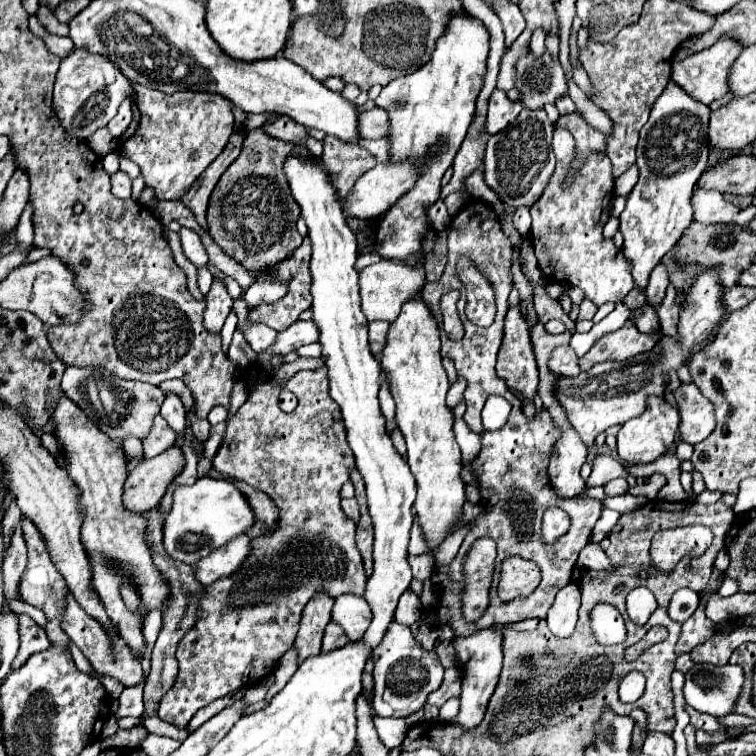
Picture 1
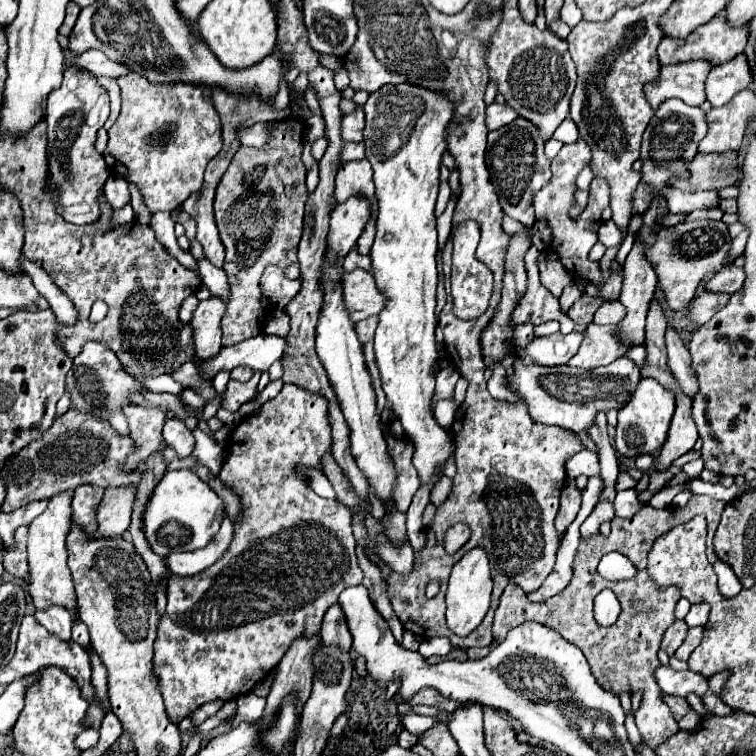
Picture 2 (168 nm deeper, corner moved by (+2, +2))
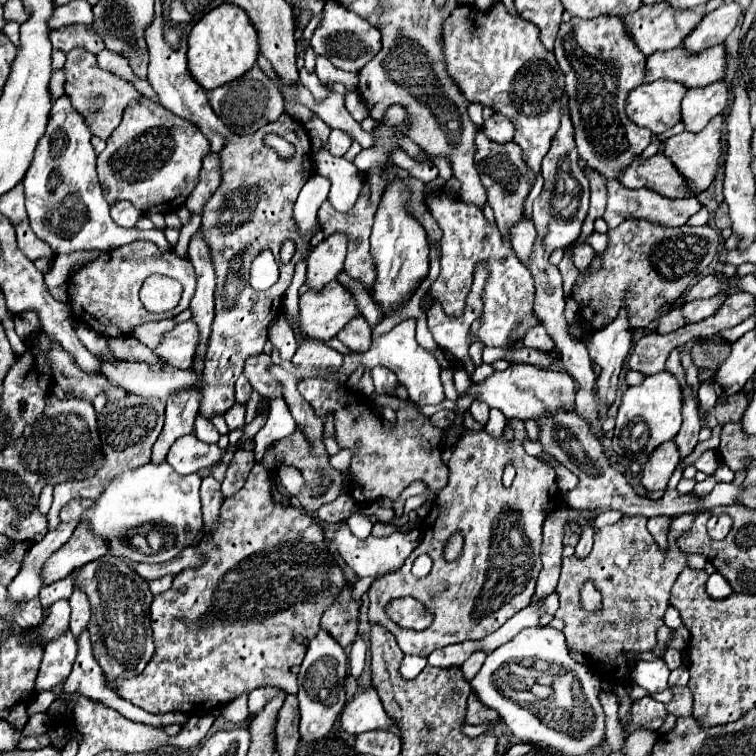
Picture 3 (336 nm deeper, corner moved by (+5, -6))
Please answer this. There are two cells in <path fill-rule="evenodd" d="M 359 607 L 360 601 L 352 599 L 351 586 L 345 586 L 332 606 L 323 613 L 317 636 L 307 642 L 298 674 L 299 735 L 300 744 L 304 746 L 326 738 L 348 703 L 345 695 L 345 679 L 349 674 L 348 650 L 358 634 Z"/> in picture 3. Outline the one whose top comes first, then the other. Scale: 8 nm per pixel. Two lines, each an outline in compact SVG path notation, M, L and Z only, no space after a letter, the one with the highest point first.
M345 586L320 621L320 629L328 632L346 650L349 650L358 634L359 607L360 601L352 599L351 586Z
M320 629L317 636L307 642L305 657L298 674L300 744L312 745L326 738L332 731L335 721L340 719L348 703L345 695L345 679L349 674L348 665L348 650L341 647L328 632Z

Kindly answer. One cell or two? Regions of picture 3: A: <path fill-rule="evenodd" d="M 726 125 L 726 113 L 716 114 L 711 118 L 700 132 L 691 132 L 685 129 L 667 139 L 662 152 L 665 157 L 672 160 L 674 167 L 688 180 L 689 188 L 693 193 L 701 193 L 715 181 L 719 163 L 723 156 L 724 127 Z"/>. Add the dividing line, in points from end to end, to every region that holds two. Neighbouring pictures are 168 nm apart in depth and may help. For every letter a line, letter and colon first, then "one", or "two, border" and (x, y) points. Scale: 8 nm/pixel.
A: one

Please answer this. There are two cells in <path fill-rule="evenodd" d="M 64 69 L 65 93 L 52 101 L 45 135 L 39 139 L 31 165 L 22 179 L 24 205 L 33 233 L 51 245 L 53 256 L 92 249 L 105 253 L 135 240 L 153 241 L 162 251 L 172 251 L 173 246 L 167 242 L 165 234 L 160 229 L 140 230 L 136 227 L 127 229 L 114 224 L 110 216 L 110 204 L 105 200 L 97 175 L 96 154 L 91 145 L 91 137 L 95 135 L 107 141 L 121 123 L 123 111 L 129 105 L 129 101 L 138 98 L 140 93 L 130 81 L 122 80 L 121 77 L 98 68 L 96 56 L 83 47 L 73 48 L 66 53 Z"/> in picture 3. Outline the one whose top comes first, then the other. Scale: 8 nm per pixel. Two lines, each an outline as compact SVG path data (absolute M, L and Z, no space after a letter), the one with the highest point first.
M77 47L66 53L64 65L66 71L65 93L68 94L73 107L88 121L91 133L107 141L112 132L121 123L123 111L129 101L138 98L139 92L130 81L122 80L102 68L98 68L96 56L85 48Z
M62 94L52 101L45 135L39 139L31 165L22 179L24 205L26 205L27 217L29 217L33 233L40 240L51 245L53 256L92 249L105 253L120 248L120 246L126 246L135 240L153 241L162 251L172 251L173 246L167 242L165 234L160 229L140 230L136 227L127 229L114 224L114 220L110 216L110 204L105 200L98 179L96 154L91 145L92 136L88 121L85 121L83 115L73 107L68 94Z

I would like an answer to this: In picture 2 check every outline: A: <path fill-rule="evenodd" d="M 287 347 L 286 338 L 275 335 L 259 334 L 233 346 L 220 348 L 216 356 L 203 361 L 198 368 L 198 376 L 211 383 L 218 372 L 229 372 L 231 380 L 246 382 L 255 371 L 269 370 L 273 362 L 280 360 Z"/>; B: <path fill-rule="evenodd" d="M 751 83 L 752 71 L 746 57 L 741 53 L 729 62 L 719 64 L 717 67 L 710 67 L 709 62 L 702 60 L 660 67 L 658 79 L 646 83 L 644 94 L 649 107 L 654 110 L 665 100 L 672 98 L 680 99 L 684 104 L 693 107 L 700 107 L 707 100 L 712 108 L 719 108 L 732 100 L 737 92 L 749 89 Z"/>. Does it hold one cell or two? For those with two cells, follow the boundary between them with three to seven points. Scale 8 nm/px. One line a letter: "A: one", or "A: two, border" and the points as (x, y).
A: two, border (254, 371), (248, 365), (237, 365), (229, 372)
B: two, border (711, 67), (704, 83), (706, 99)

